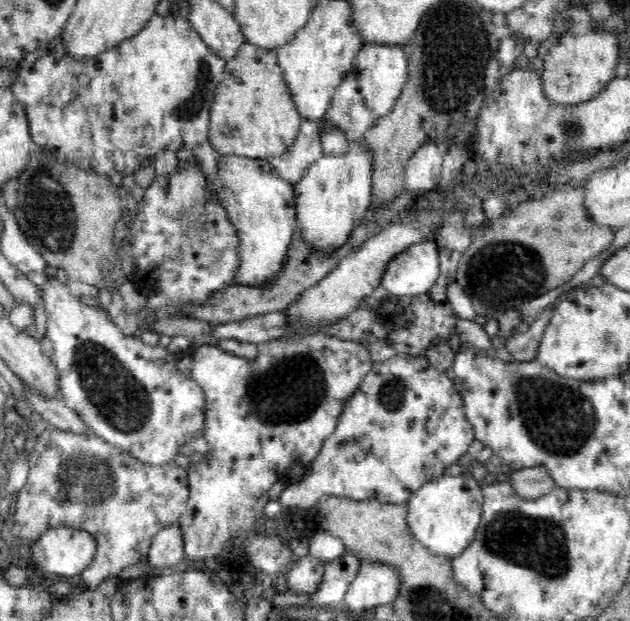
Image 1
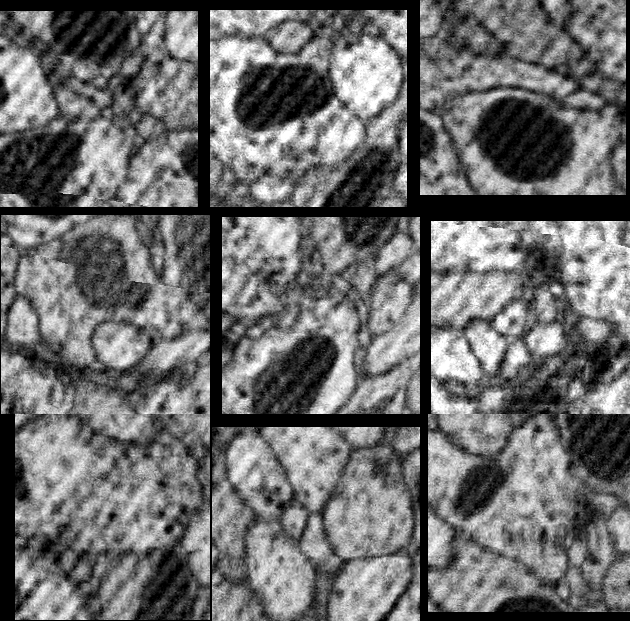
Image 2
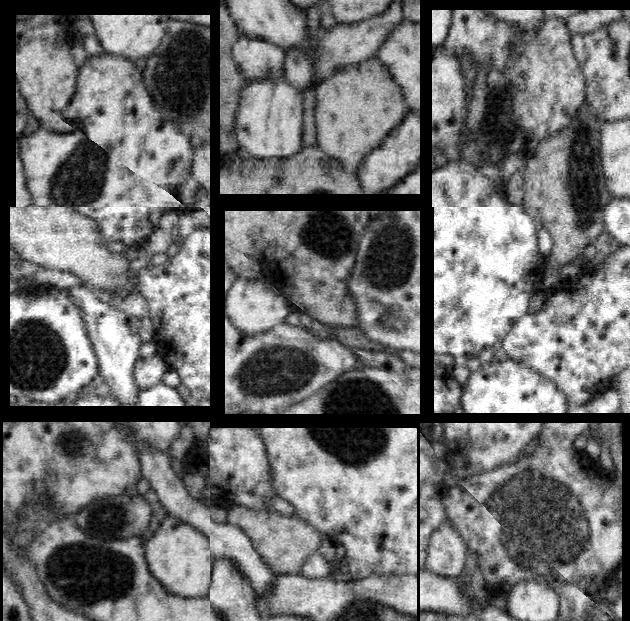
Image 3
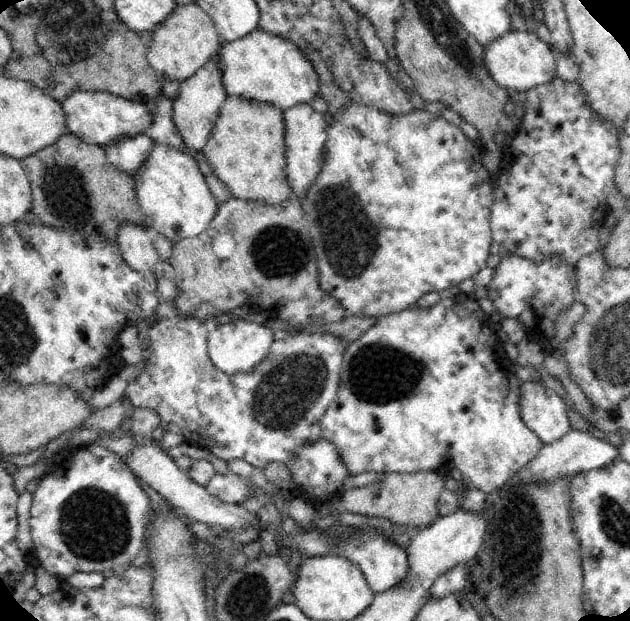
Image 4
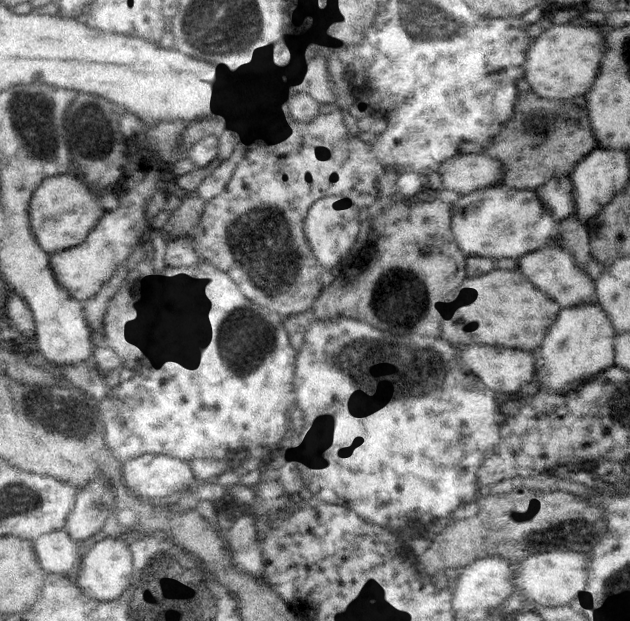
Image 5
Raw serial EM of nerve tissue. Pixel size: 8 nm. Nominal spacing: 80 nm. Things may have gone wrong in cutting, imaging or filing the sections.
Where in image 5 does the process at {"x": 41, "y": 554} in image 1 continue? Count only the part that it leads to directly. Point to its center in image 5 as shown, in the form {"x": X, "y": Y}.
{"x": 104, "y": 575}

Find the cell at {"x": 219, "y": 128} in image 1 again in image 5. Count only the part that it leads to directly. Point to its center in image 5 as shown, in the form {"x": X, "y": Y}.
{"x": 499, "y": 308}

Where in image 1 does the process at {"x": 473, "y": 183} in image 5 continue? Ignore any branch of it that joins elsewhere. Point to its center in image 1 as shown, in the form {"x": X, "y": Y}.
{"x": 421, "y": 174}

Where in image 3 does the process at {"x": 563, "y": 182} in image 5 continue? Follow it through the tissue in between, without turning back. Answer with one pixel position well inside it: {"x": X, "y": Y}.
{"x": 259, "y": 60}

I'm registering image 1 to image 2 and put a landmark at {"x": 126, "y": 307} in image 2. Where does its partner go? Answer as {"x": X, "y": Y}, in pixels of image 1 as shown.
{"x": 68, "y": 516}

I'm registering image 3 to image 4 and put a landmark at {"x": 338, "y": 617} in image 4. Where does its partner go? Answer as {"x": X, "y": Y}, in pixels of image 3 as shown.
{"x": 168, "y": 590}

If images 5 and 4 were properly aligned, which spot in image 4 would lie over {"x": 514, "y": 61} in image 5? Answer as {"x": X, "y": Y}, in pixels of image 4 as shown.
{"x": 15, "y": 242}

